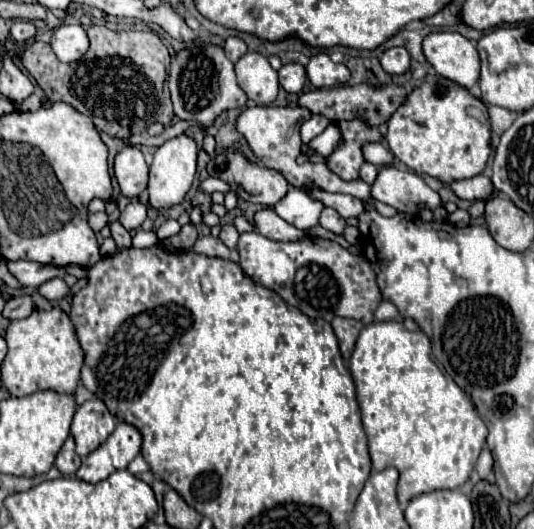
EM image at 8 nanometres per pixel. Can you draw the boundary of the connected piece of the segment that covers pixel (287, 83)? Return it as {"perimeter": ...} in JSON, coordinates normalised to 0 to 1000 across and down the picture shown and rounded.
{"perimeter":[[[534,121],[522,132],[522,159],[537,174],[564,174],[564,166],[571,163],[571,151],[575,151],[575,140],[564,121]]]}

